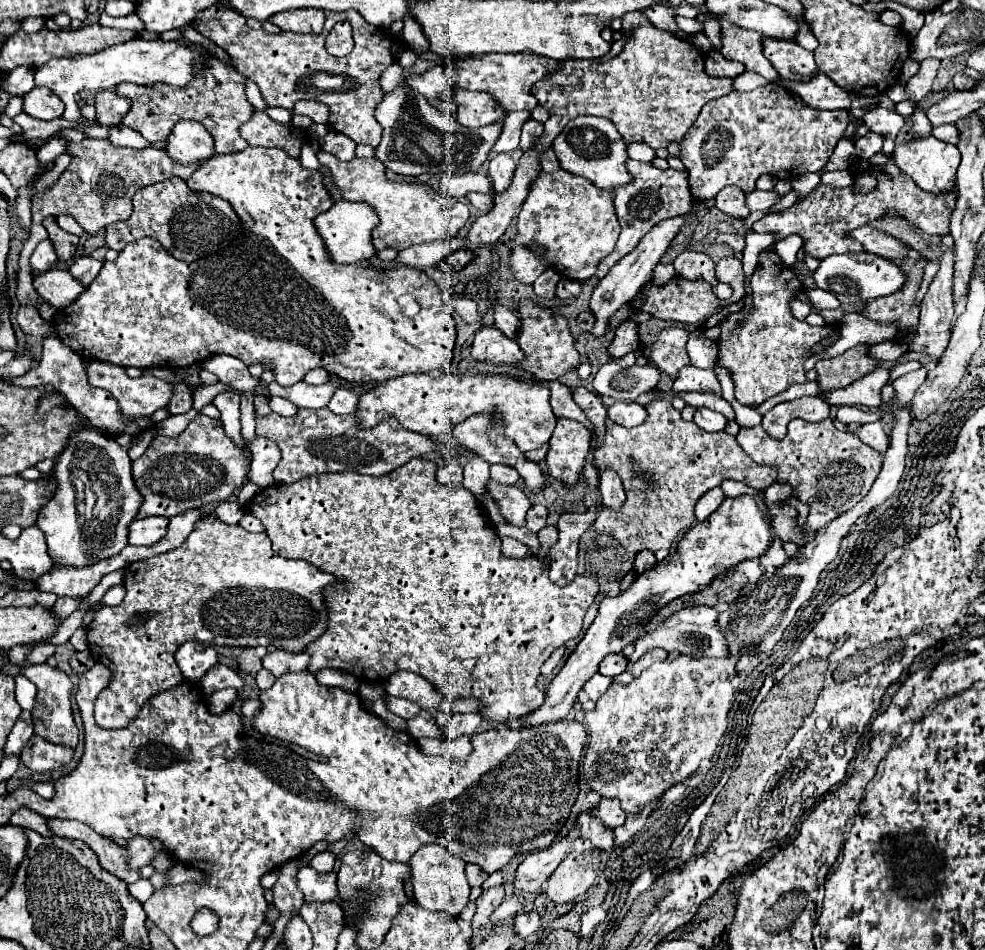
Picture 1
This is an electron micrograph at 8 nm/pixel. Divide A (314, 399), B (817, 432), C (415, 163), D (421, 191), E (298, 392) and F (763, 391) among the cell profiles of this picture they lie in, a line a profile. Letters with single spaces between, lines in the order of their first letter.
A E
B
C
D
F

